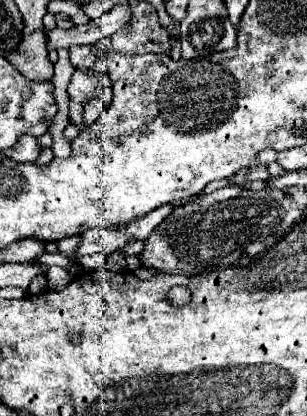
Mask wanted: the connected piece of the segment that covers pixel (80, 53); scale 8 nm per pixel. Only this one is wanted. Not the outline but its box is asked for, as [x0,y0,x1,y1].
[69,46,97,66]

